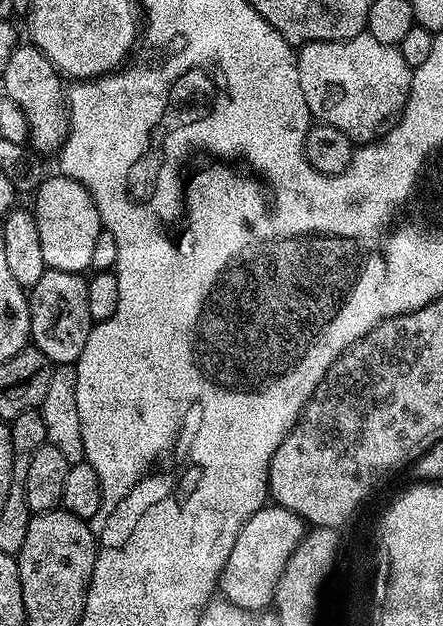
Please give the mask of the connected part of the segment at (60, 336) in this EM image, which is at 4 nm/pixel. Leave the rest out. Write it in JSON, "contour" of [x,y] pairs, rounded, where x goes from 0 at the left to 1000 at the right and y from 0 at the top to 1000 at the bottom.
{"contour":[[[104,428],[97,446],[79,452],[63,463],[65,476],[65,535],[72,550],[106,573],[120,578],[122,585],[163,583],[174,578],[187,561],[187,548],[196,548],[196,535],[205,535],[212,513],[205,510],[205,497],[196,490],[196,447],[185,438],[153,436],[131,430]]]}

